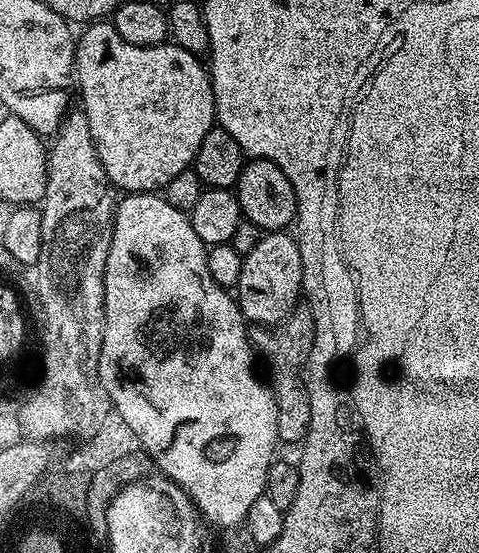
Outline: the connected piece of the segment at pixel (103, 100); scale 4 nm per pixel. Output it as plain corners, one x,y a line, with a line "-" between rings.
110,21
91,22
83,31
86,32
77,36
74,48
76,87
82,90
80,107
88,117
88,129
104,173
119,192
161,192
172,177
191,170
204,133
215,126
210,72
199,56
177,47
173,41
158,43
155,47
128,45

